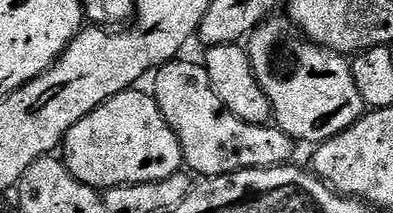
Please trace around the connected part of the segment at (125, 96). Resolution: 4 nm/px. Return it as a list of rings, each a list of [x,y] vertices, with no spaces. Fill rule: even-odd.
[[[129,89],[110,97],[98,109],[91,111],[78,125],[71,127],[62,144],[62,161],[66,169],[79,183],[97,189],[121,187],[131,183],[149,183],[162,181],[166,177],[177,174],[184,163],[184,154],[180,148],[178,137],[166,125],[166,117],[158,109],[156,100],[151,94],[140,92],[140,89]]]

